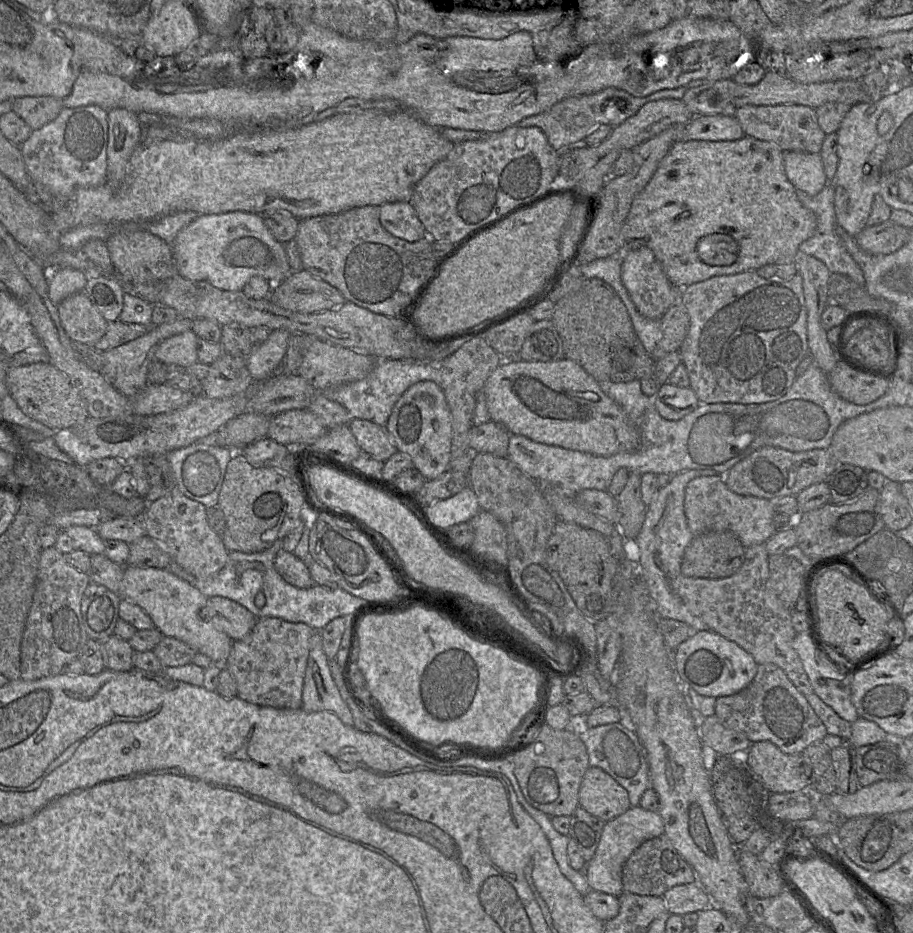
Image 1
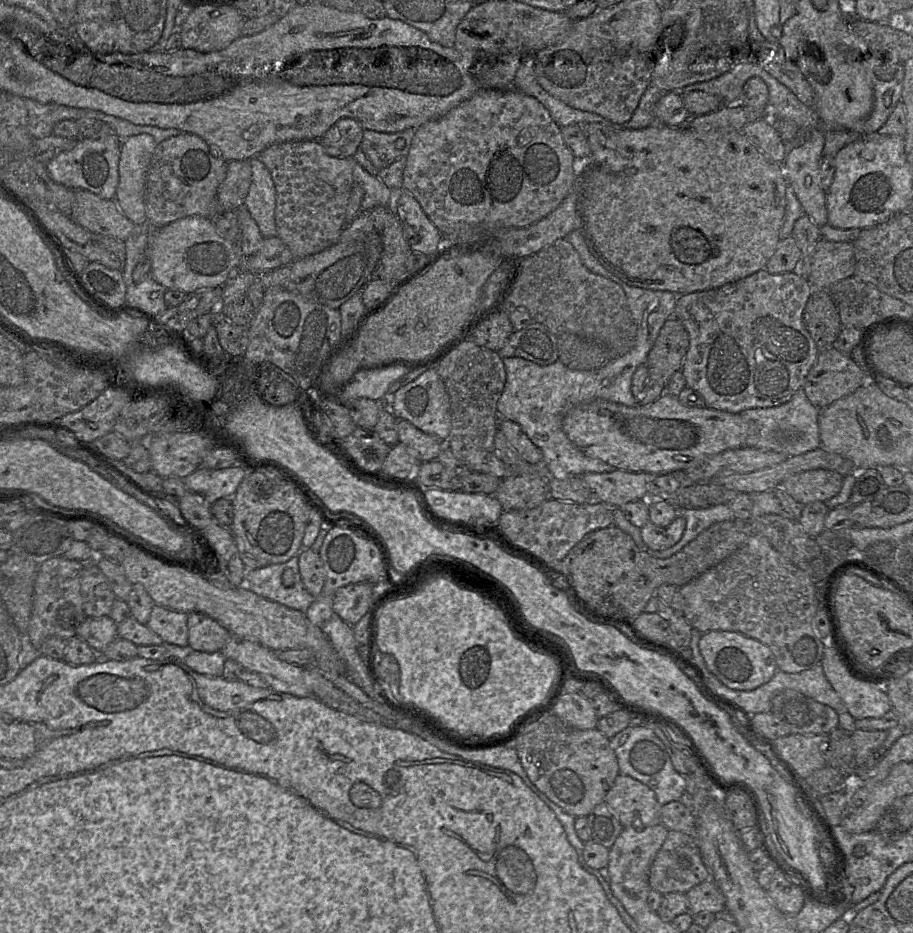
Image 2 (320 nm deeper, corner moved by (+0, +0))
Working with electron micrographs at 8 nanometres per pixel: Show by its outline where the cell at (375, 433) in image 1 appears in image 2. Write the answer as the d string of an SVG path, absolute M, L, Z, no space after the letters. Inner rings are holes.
M396 418L399 443L410 449L410 453L421 463L436 460L445 442L416 428L409 421Z

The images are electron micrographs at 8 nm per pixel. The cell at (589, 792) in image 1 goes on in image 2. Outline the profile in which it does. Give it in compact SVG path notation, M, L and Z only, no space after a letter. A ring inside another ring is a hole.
M619 774L604 802L623 827L642 830L661 823L661 805L654 791L630 776Z

